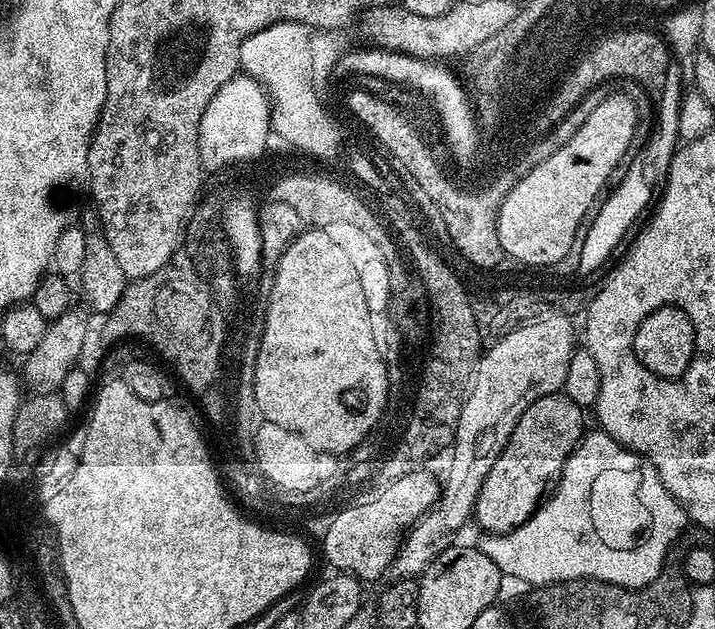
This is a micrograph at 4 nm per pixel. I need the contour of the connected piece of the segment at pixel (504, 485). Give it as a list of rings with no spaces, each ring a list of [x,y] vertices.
[[[551,392],[549,396],[535,400],[522,414],[522,418],[518,418],[514,434],[510,434],[498,462],[490,466],[490,474],[486,474],[482,490],[476,499],[474,520],[484,527],[485,533],[511,532],[513,528],[522,526],[536,513],[536,509],[540,507],[545,497],[560,483],[560,475],[564,472],[566,462],[572,457],[573,450],[585,435],[584,416],[586,416],[585,409],[579,408],[568,396],[560,392]]]

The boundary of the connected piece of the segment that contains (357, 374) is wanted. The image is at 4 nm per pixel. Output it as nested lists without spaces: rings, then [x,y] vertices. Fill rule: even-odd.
[[[303,231],[297,236],[295,242],[286,250],[286,254],[282,254],[280,265],[276,268],[271,292],[271,300],[268,303],[268,312],[265,314],[264,332],[261,334],[260,346],[257,350],[256,364],[260,367],[260,372],[256,372],[256,392],[260,392],[260,408],[264,412],[268,412],[271,420],[280,420],[280,424],[285,424],[287,428],[300,428],[300,433],[308,436],[311,444],[320,444],[320,448],[348,448],[348,444],[360,440],[360,435],[364,433],[364,428],[368,428],[372,424],[372,420],[376,420],[376,412],[380,412],[380,404],[384,404],[384,368],[380,368],[380,360],[376,357],[376,348],[372,348],[372,332],[368,332],[368,316],[364,316],[364,296],[360,296],[360,284],[356,284],[356,272],[352,272],[352,264],[348,264],[348,256],[344,256],[344,252],[340,252],[340,248],[336,244],[332,244],[332,240],[328,240],[328,236],[308,236]]]

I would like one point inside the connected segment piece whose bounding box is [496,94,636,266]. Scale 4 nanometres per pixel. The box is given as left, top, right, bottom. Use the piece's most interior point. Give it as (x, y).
(538, 219)

